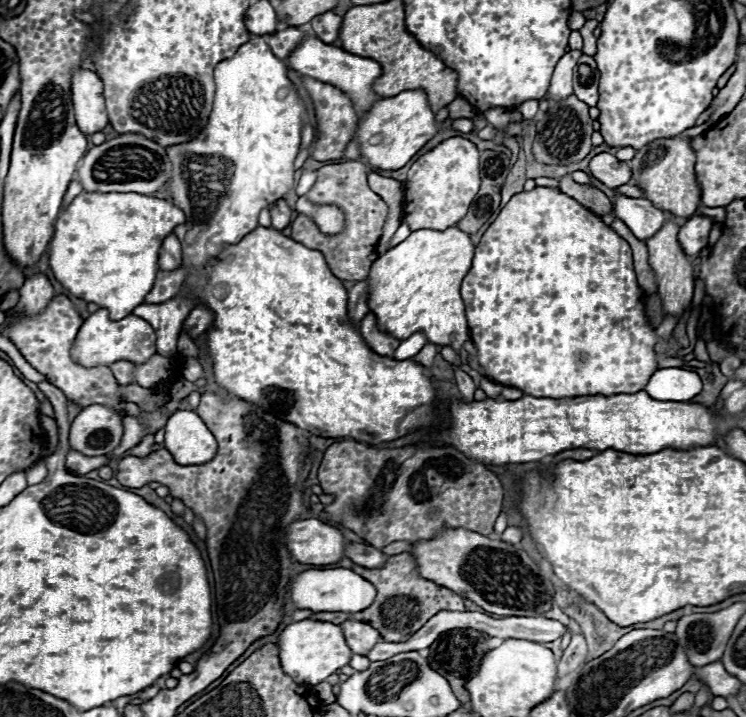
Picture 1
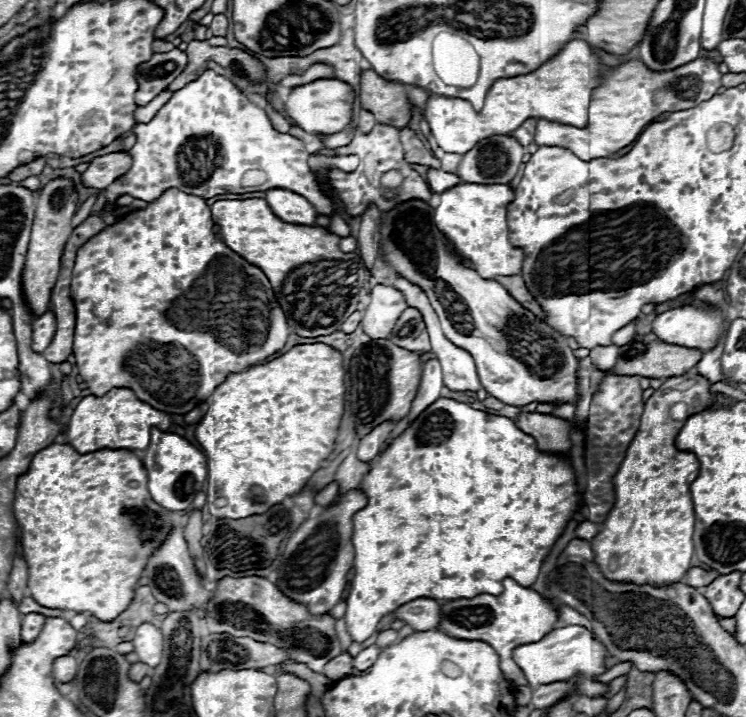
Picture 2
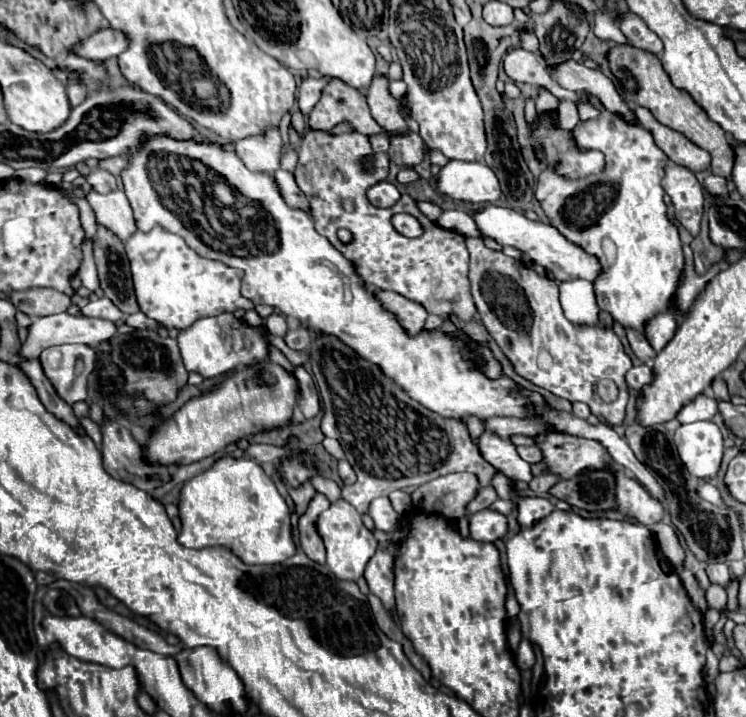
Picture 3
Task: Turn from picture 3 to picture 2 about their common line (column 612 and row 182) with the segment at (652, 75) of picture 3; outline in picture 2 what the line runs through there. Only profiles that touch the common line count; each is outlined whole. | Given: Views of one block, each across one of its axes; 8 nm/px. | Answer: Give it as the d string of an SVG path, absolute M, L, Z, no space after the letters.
M54 178L38 194L36 214L34 214L34 224L32 224L32 234L30 234L28 254L26 254L26 266L24 266L24 276L22 276L24 296L34 316L40 316L48 310L50 294L60 272L60 258L64 254L66 240L70 238L74 230L72 216L76 210L78 210L78 192L70 178Z

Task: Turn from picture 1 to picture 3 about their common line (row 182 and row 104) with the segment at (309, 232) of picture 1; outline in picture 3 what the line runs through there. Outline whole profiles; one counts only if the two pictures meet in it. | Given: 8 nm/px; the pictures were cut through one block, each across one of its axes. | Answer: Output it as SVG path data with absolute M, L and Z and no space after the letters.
M332 78L308 116L312 130L330 130L343 121L350 122L358 132L384 132L384 128L372 118L366 104L366 96L356 88L350 88L338 78Z

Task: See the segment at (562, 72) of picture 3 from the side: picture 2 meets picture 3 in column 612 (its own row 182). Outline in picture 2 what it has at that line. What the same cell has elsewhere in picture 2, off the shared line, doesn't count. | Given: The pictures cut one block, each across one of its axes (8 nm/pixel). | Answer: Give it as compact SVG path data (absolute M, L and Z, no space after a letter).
M110 152L106 156L94 158L90 168L82 174L82 182L92 188L106 188L112 180L120 178L132 166L132 156L128 152Z

